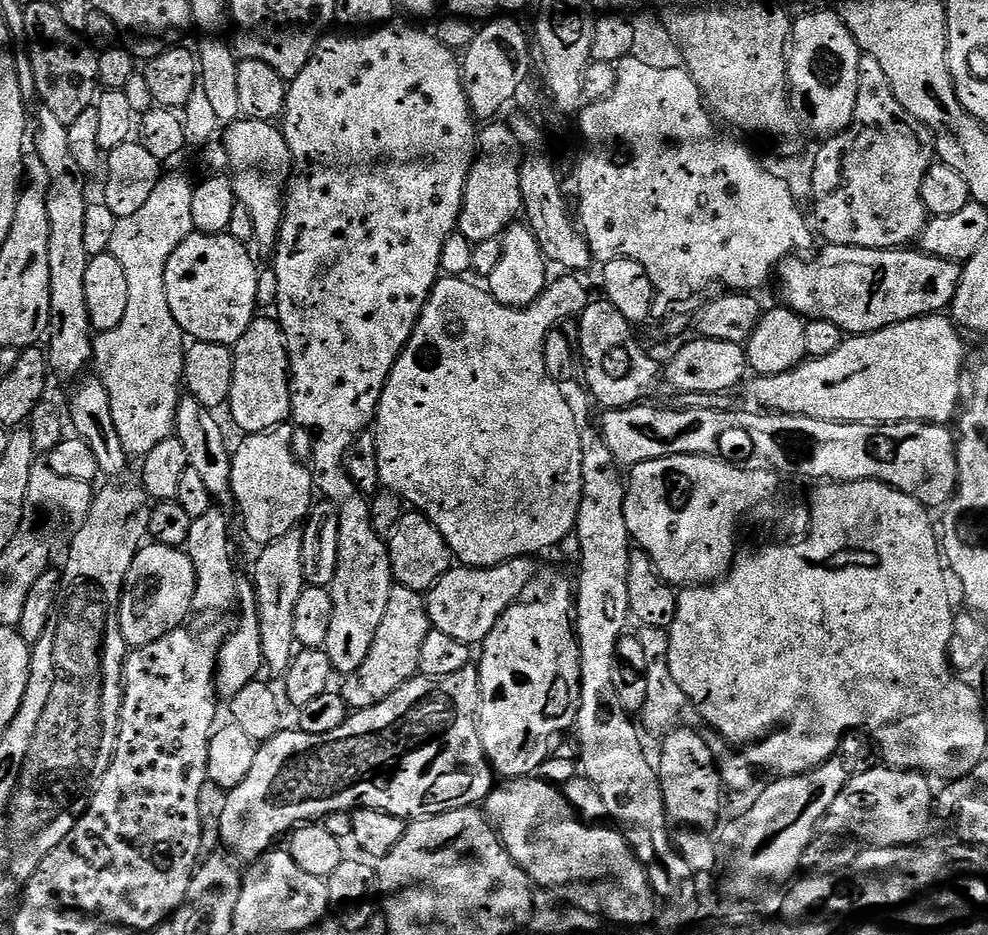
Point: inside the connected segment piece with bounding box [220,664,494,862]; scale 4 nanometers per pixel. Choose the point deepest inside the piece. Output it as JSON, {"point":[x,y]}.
{"point":[417,753]}

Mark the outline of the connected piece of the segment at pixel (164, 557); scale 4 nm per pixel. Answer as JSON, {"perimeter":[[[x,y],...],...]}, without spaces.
{"perimeter":[[[155,542],[145,543],[130,566],[127,588],[120,603],[120,625],[129,649],[170,634],[185,623],[196,602],[196,571],[187,551]]]}

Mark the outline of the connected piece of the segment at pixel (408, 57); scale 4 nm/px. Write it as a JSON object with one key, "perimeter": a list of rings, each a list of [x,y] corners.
{"perimeter":[[[389,22],[383,26],[373,27],[363,34],[344,34],[348,36],[332,36],[328,34],[321,39],[312,51],[310,62],[288,84],[288,97],[284,103],[282,115],[282,131],[290,146],[294,172],[283,201],[284,218],[280,226],[280,238],[274,249],[276,255],[276,312],[280,328],[288,343],[288,367],[292,378],[292,415],[304,428],[316,431],[316,441],[312,444],[312,464],[310,471],[314,477],[315,487],[328,500],[333,500],[340,507],[340,542],[338,544],[338,570],[331,586],[332,622],[328,631],[326,651],[332,663],[333,673],[340,672],[348,678],[355,677],[356,671],[366,662],[370,648],[374,642],[374,634],[378,634],[378,626],[382,626],[382,614],[386,614],[386,606],[390,602],[390,594],[394,587],[392,575],[392,559],[388,553],[387,543],[381,533],[372,527],[372,514],[367,499],[358,491],[356,483],[348,475],[345,464],[346,457],[356,442],[357,436],[375,421],[376,410],[380,399],[401,352],[416,328],[416,322],[428,304],[430,294],[436,281],[441,279],[441,262],[446,242],[457,231],[460,222],[460,211],[464,206],[464,187],[468,184],[468,175],[478,155],[478,124],[472,115],[472,107],[464,93],[464,81],[460,78],[461,61],[457,53],[447,48],[431,31],[415,28],[412,24],[396,24]]]}

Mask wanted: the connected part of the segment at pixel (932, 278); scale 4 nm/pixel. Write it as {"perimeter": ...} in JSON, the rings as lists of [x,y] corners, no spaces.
{"perimeter":[[[835,246],[825,247],[825,252],[817,260],[796,260],[789,258],[779,265],[778,280],[780,276],[780,292],[784,295],[783,303],[791,308],[797,316],[807,318],[812,322],[823,322],[838,326],[845,334],[852,336],[867,336],[869,332],[881,332],[883,328],[891,328],[894,324],[907,324],[921,318],[928,318],[931,312],[940,312],[951,305],[959,288],[961,278],[961,265],[955,260],[943,260],[941,256],[931,256],[929,252],[917,250],[893,250],[891,248],[837,248]]]}

